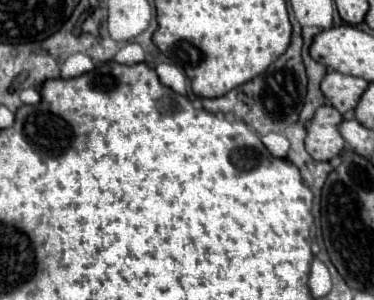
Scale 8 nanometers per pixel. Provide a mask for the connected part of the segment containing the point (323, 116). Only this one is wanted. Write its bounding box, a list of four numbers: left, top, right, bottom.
[306,104,344,160]

